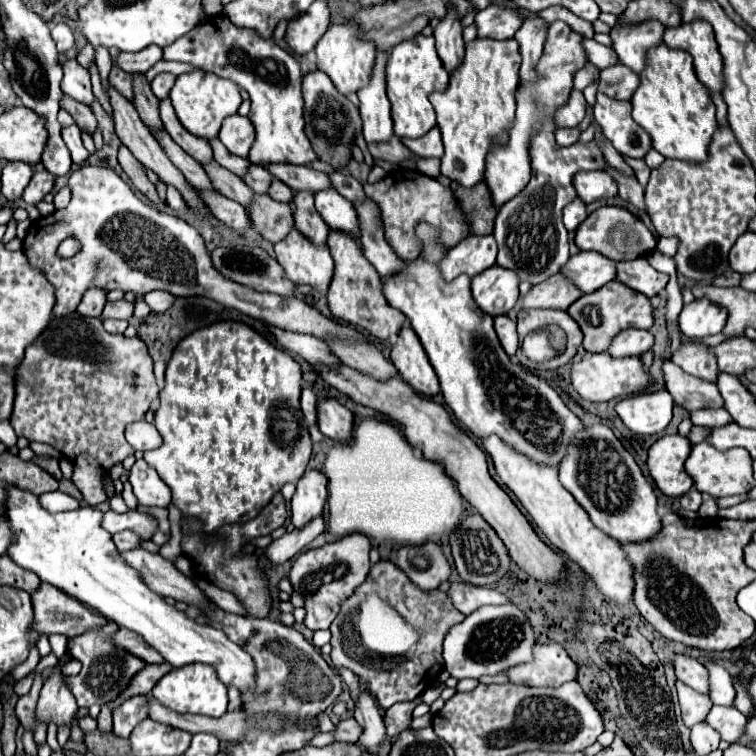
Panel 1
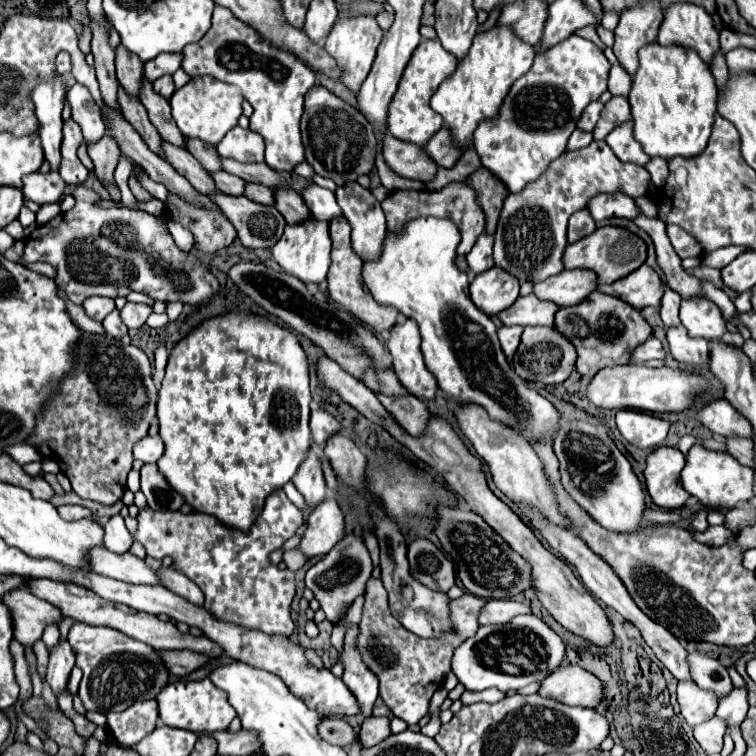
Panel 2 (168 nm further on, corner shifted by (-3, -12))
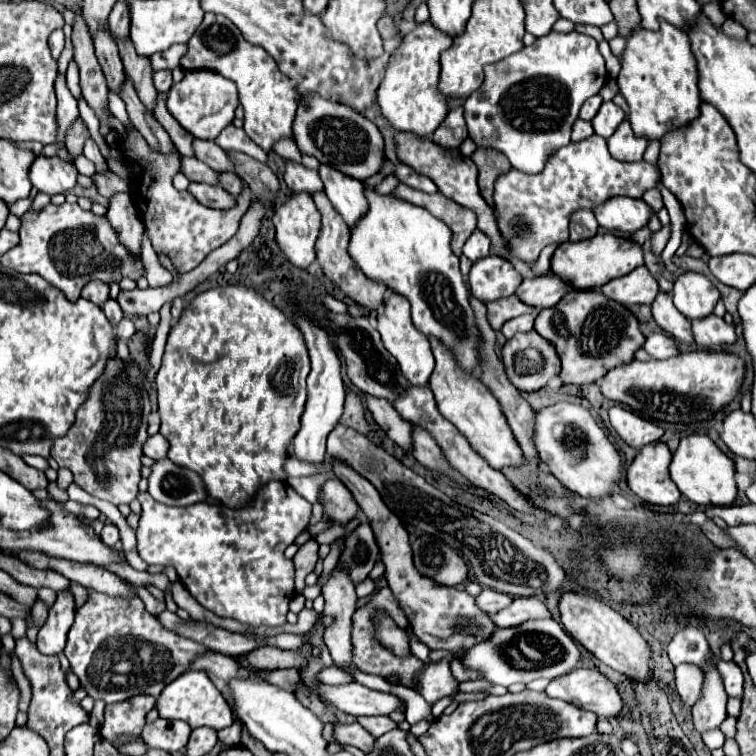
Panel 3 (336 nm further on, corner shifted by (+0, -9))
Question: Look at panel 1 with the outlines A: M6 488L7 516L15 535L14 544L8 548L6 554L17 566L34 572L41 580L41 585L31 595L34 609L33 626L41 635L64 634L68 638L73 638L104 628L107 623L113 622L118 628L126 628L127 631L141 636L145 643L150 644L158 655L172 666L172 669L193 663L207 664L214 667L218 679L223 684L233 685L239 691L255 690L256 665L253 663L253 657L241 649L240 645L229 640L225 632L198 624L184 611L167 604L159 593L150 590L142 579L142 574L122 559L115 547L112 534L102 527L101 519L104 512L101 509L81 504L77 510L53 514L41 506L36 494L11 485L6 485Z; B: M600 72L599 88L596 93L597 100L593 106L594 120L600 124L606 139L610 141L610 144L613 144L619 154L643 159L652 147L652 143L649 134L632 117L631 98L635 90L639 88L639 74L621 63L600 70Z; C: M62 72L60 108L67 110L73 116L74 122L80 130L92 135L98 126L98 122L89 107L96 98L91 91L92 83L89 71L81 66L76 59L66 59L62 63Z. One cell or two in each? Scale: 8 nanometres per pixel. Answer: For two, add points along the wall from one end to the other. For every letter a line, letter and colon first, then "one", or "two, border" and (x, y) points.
A: two, border (41, 582), (50, 583), (76, 597), (109, 621)
B: two, border (597, 91), (618, 100), (630, 101)
C: two, border (62, 93), (68, 94), (88, 106)

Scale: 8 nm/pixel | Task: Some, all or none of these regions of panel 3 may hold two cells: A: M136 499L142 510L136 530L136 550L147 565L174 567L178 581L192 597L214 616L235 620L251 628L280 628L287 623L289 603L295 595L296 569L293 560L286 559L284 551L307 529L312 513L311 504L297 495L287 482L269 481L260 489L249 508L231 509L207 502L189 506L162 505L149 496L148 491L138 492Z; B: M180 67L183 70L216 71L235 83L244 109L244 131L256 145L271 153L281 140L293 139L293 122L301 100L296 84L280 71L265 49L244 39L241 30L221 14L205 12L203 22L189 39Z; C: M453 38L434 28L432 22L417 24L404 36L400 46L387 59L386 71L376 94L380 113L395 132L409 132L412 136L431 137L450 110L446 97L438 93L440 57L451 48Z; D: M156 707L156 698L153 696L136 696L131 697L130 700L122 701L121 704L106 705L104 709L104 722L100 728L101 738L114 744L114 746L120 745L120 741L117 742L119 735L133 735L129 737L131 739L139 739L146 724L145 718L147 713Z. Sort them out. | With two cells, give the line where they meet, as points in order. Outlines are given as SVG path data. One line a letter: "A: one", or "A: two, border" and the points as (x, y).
A: one
B: one
C: one
D: one

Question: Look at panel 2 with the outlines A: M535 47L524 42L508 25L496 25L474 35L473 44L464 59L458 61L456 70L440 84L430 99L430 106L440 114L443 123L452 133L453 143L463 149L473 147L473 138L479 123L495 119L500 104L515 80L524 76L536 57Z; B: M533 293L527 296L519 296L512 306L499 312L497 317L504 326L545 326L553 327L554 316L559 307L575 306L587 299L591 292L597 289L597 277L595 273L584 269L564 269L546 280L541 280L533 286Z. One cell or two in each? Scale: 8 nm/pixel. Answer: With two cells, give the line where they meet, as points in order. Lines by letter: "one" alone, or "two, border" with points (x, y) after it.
A: one
B: two, border (532, 293), (540, 299), (546, 299), (555, 303), (558, 307)

